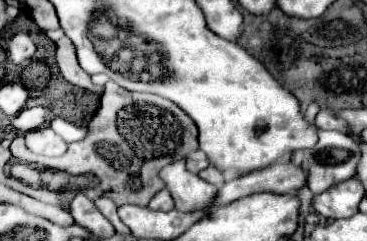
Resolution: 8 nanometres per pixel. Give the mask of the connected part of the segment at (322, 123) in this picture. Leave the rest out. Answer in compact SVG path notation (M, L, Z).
M324 109L324 111L320 111L320 113L316 115L314 125L316 125L318 129L338 129L338 131L346 131L346 133L348 133L346 123L342 123L340 119L336 119L334 113L328 111L328 109Z

